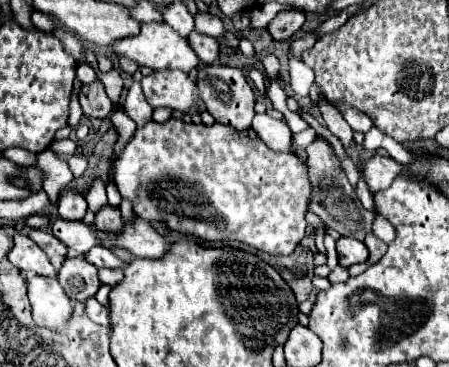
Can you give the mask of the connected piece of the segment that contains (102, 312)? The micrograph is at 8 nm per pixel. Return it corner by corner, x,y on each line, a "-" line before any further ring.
92,297
92,299
86,301
86,315
88,315
92,321
108,327
108,308
102,305
102,303
98,303
96,297

